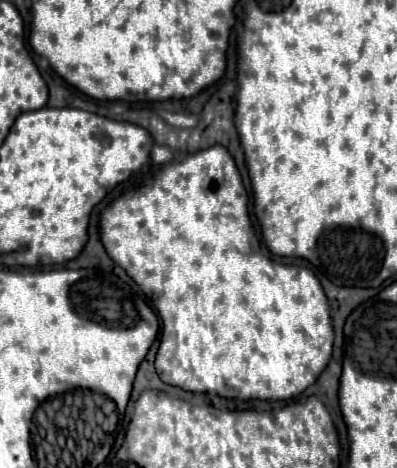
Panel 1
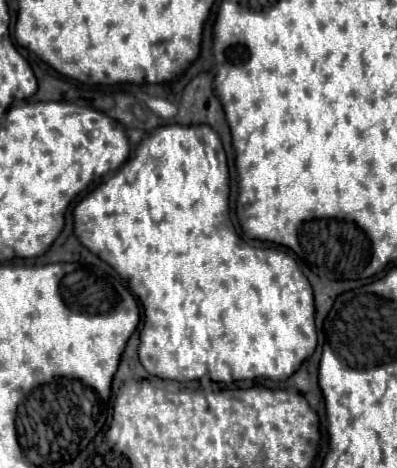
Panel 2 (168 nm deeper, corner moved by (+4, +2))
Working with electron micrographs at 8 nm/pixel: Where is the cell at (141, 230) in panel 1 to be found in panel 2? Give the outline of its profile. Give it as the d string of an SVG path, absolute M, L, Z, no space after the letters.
M164 125L148 133L136 147L134 155L118 169L116 175L112 175L106 183L98 185L94 191L90 191L72 211L74 217L74 233L78 241L90 249L94 255L98 255L102 261L106 261L122 279L128 281L132 293L140 299L144 307L144 327L140 331L140 345L138 345L138 357L142 367L156 377L162 379L174 379L174 381L192 381L208 375L212 381L242 381L242 379L272 379L272 381L284 381L288 379L298 365L310 357L316 349L318 337L314 327L314 295L308 279L298 269L296 261L282 251L276 249L258 249L248 243L244 243L236 233L228 219L228 165L226 165L226 153L222 149L222 141L218 133L210 125Z

